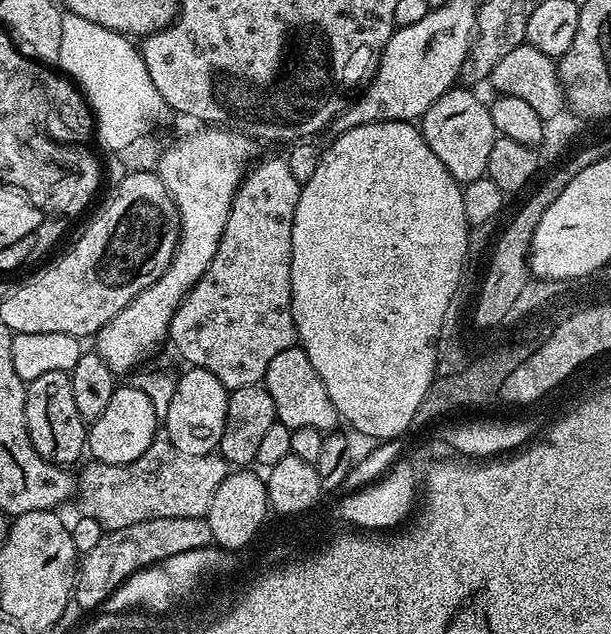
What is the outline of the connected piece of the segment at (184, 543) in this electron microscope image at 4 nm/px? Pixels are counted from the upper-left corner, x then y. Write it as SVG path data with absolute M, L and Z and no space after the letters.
M174 517L173 519L149 519L145 523L133 523L133 527L121 527L104 532L103 537L93 547L93 551L82 554L79 563L83 566L81 582L75 584L74 592L76 602L84 611L90 609L98 610L103 601L108 600L113 595L114 589L122 581L129 579L138 569L143 569L148 565L158 563L163 559L168 559L171 555L178 555L185 551L193 551L194 548L205 548L212 544L211 529L206 520L201 517Z

